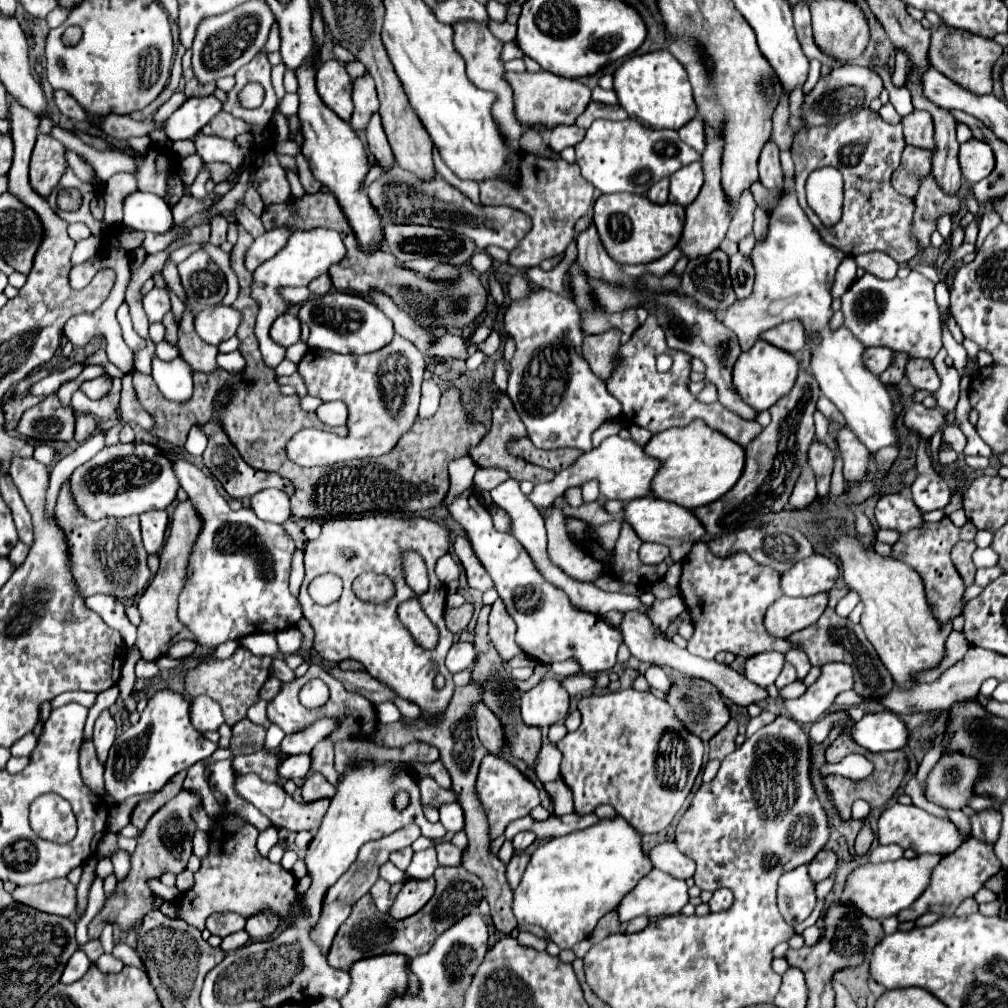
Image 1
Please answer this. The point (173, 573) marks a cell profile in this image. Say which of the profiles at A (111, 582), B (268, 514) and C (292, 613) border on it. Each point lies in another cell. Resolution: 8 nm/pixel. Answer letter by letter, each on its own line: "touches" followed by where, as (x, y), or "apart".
A: touches (144, 588)
B: apart
C: touches (186, 571)

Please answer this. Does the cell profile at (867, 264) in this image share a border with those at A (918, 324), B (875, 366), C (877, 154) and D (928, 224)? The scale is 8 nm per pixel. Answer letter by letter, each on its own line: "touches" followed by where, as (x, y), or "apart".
A: touches (879, 277)
B: apart
C: touches (880, 251)
D: apart

